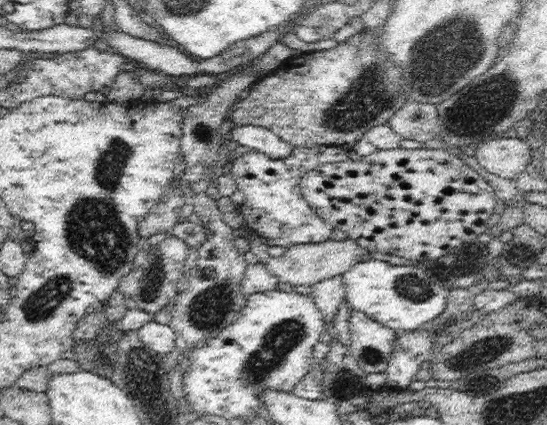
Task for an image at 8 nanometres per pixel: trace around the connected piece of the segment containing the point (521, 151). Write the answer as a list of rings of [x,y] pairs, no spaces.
[[[516,138],[490,139],[472,152],[480,166],[502,178],[516,178],[531,161],[528,141]]]

